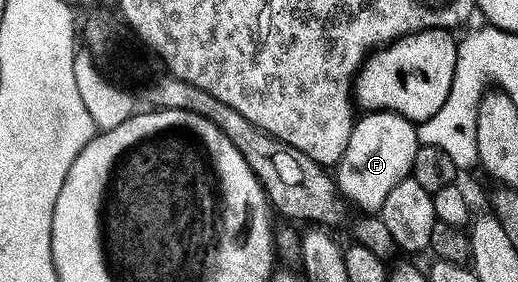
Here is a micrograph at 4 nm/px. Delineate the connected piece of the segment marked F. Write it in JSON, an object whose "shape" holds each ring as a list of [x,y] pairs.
{"shape":[[[388,110],[368,112],[362,117],[354,123],[347,150],[335,166],[335,183],[337,191],[354,209],[362,208],[362,213],[377,214],[391,190],[395,190],[395,186],[413,171],[419,147],[417,124]]]}

